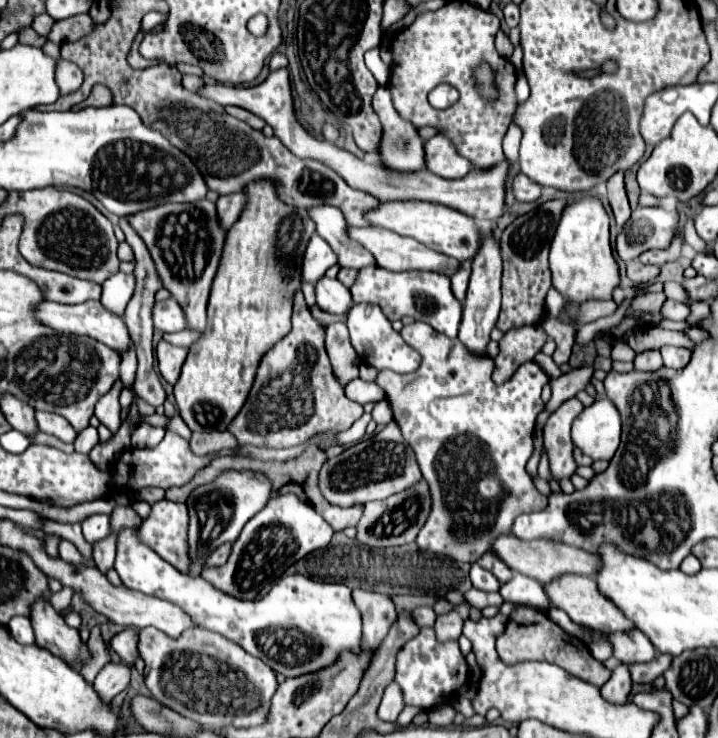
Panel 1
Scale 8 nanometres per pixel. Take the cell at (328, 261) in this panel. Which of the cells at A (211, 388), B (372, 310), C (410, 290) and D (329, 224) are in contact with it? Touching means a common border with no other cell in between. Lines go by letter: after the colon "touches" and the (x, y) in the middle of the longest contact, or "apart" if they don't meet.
A: touches (304, 255)
B: apart
C: apart
D: touches (328, 245)

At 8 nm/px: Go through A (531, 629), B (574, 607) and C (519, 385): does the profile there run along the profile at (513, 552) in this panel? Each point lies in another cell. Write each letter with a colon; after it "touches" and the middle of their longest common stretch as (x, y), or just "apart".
A: apart
B: touches (572, 574)
C: touches (497, 538)

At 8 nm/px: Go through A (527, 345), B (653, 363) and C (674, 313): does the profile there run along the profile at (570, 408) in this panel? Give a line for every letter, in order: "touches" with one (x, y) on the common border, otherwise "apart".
A: apart
B: apart
C: apart

